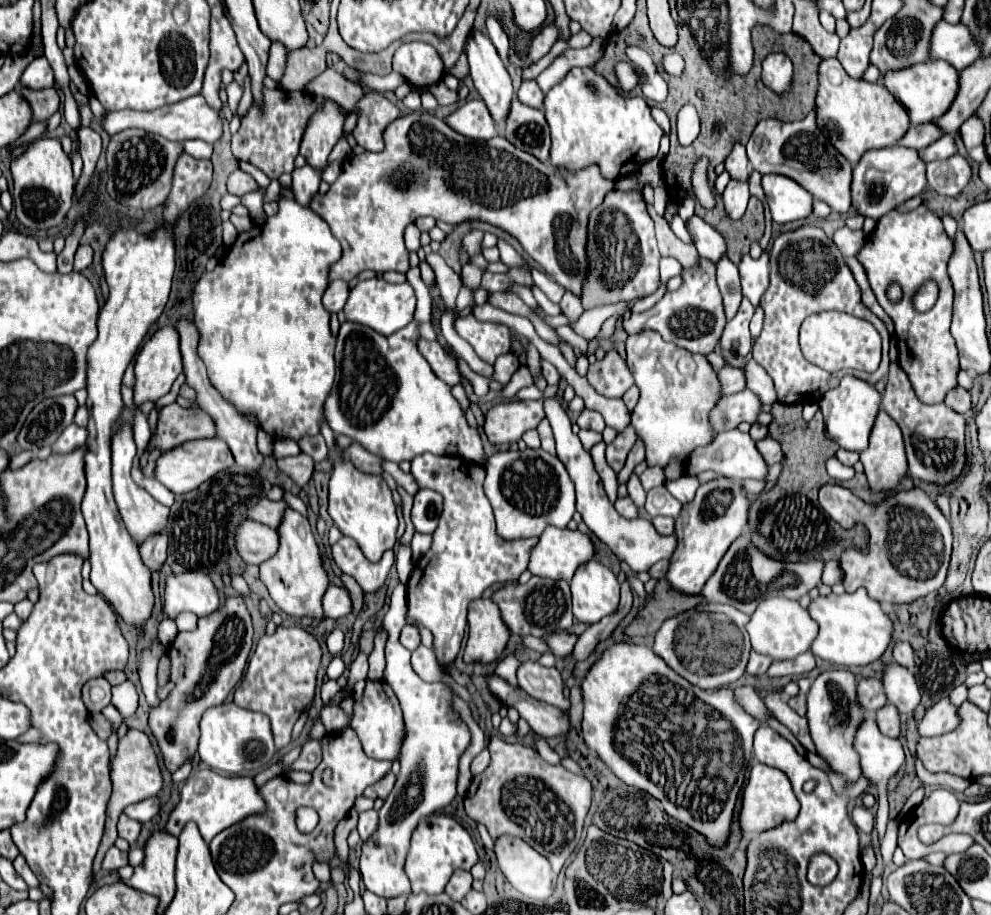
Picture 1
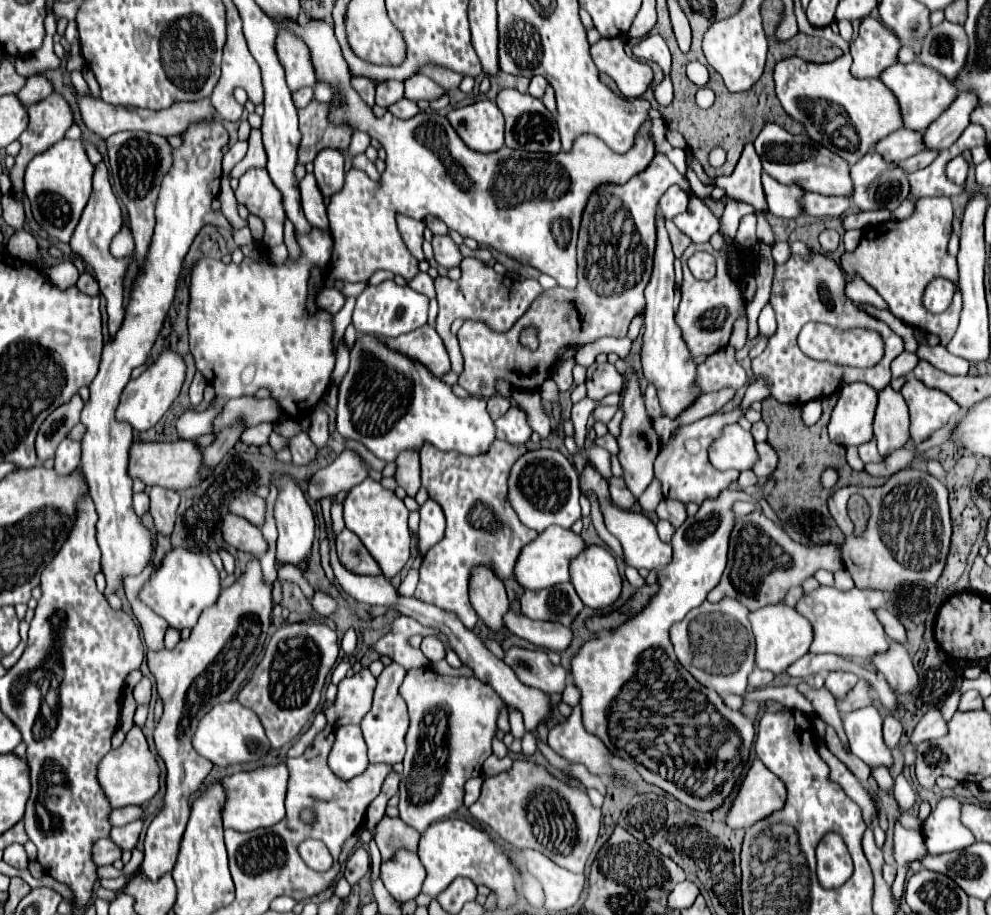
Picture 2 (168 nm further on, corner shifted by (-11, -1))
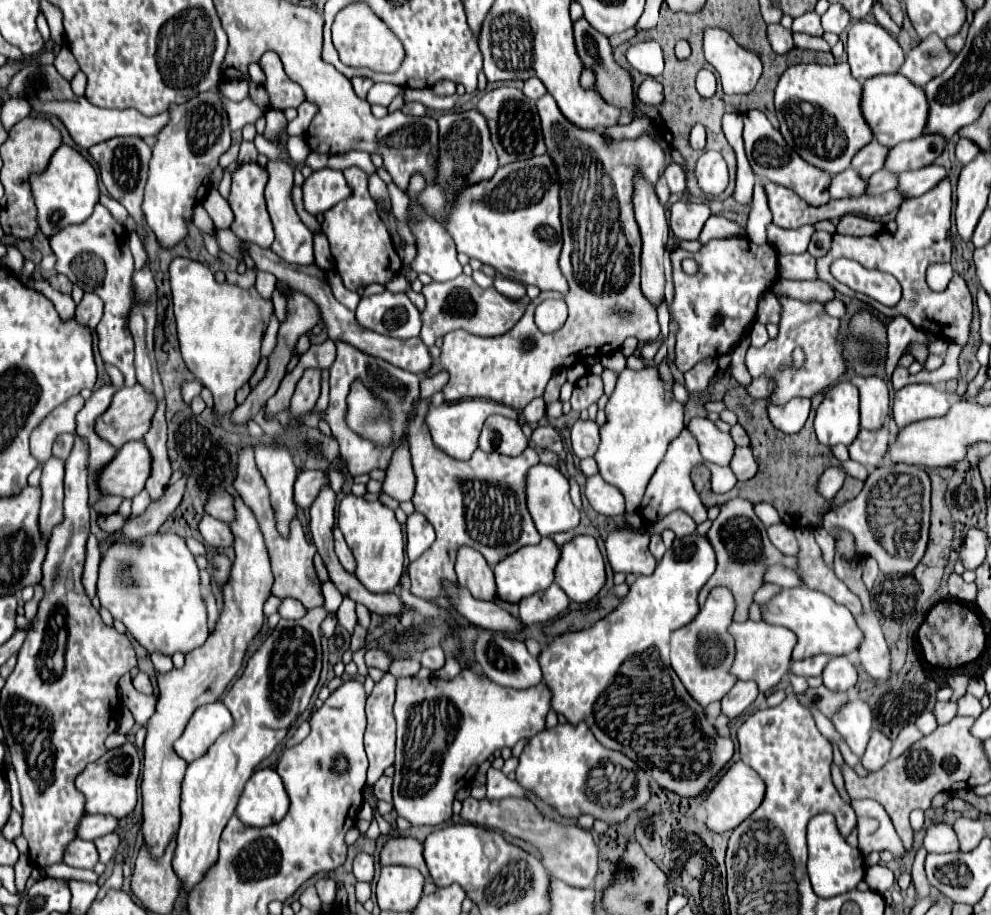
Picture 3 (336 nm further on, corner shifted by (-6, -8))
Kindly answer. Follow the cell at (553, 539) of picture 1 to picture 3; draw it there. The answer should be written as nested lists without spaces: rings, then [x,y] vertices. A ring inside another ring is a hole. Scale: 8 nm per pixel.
[[[542,538],[536,546],[524,546],[512,556],[504,558],[494,566],[496,576],[496,592],[506,602],[518,602],[530,594],[546,590],[554,582],[554,568],[560,560],[560,546],[552,538]]]

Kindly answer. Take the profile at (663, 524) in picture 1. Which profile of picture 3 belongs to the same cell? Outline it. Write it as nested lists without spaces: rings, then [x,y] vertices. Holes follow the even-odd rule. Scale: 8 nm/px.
[[[652,534],[652,536],[650,536],[650,552],[654,554],[654,558],[656,558],[656,560],[660,560],[660,558],[664,556],[666,546],[664,546],[664,542],[662,542],[660,534]]]

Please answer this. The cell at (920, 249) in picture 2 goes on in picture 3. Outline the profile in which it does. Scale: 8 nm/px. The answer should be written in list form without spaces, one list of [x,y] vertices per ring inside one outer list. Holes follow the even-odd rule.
[[[944,180],[940,182],[936,188],[932,188],[932,192],[922,194],[920,198],[912,198],[906,200],[896,216],[896,232],[888,232],[882,230],[880,234],[874,236],[862,236],[862,238],[854,238],[854,236],[842,236],[842,234],[834,234],[832,238],[832,250],[824,256],[818,258],[816,268],[818,268],[818,278],[828,282],[834,290],[838,290],[844,296],[852,296],[862,300],[864,304],[876,308],[880,314],[888,316],[888,318],[896,318],[896,316],[904,316],[908,318],[908,322],[914,328],[926,330],[928,334],[946,340],[946,342],[954,342],[964,346],[968,342],[968,334],[970,334],[970,322],[972,322],[972,296],[965,280],[954,273],[949,286],[942,292],[935,292],[928,288],[926,284],[926,268],[932,262],[948,262],[950,260],[950,210],[952,210],[952,196],[950,196],[950,182]],[[836,258],[850,258],[860,262],[864,268],[874,268],[880,272],[888,272],[892,274],[900,286],[902,286],[902,300],[894,306],[894,308],[886,308],[880,302],[850,290],[848,286],[840,284],[832,274],[830,274],[830,264]]]

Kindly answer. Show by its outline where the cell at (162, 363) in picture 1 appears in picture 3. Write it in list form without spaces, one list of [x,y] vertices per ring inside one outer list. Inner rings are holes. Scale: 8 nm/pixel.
[[[142,384],[122,388],[114,394],[110,408],[96,422],[96,432],[120,448],[128,440],[142,440],[156,414],[158,398]]]

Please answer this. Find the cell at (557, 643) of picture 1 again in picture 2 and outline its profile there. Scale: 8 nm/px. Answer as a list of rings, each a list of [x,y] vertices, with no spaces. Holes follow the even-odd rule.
[[[511,607],[503,619],[505,619],[505,627],[513,635],[517,635],[517,637],[521,637],[537,647],[543,647],[543,649],[547,647],[551,651],[563,651],[571,643],[571,631],[561,623],[533,621],[533,619],[525,617],[523,613],[513,611]]]

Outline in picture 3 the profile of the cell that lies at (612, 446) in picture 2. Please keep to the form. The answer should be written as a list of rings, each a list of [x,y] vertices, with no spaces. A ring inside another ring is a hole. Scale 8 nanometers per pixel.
[[[578,420],[572,426],[572,452],[574,452],[574,456],[578,456],[580,460],[594,456],[598,450],[598,444],[600,444],[598,424],[594,424],[590,420],[588,422]]]

